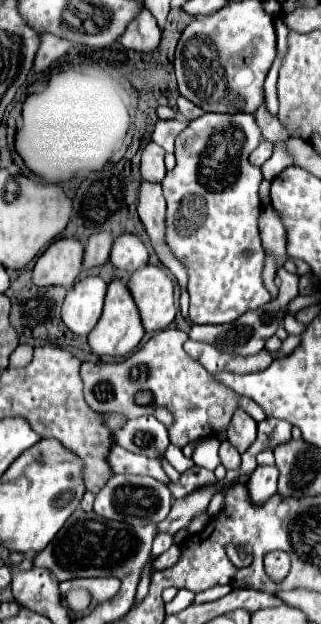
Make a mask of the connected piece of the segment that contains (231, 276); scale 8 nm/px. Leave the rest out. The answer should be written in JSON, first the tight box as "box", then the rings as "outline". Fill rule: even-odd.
{"box":[162,113,270,323],"outline":[[[204,113],[202,117],[188,123],[188,127],[176,137],[176,167],[166,173],[162,183],[164,197],[168,203],[166,215],[166,243],[174,255],[188,269],[188,293],[190,293],[190,321],[192,323],[232,323],[242,313],[256,309],[270,301],[270,291],[264,287],[264,251],[258,235],[260,197],[258,187],[262,183],[260,167],[252,165],[248,155],[260,145],[262,131],[254,115],[236,113]],[[244,251],[252,251],[252,257],[244,257]]]}

